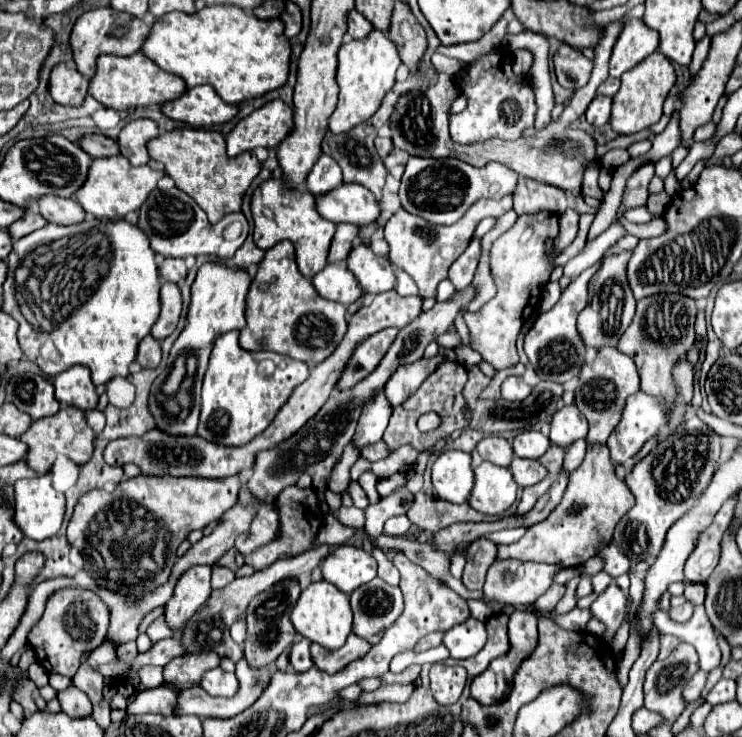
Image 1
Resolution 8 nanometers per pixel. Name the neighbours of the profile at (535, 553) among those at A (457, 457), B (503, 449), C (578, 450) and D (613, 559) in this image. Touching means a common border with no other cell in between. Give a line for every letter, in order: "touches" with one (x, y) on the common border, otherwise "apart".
A: apart
B: apart
C: touches (582, 460)
D: touches (603, 547)

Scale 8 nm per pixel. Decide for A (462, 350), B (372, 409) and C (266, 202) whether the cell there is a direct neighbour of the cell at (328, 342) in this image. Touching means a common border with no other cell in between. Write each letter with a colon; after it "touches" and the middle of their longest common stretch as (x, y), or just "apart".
A: apart
B: apart
C: touches (294, 255)

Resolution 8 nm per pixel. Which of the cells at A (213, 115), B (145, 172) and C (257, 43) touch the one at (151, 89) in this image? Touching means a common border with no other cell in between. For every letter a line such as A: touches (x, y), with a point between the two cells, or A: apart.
A: touches (174, 98)
B: apart
C: touches (164, 69)

